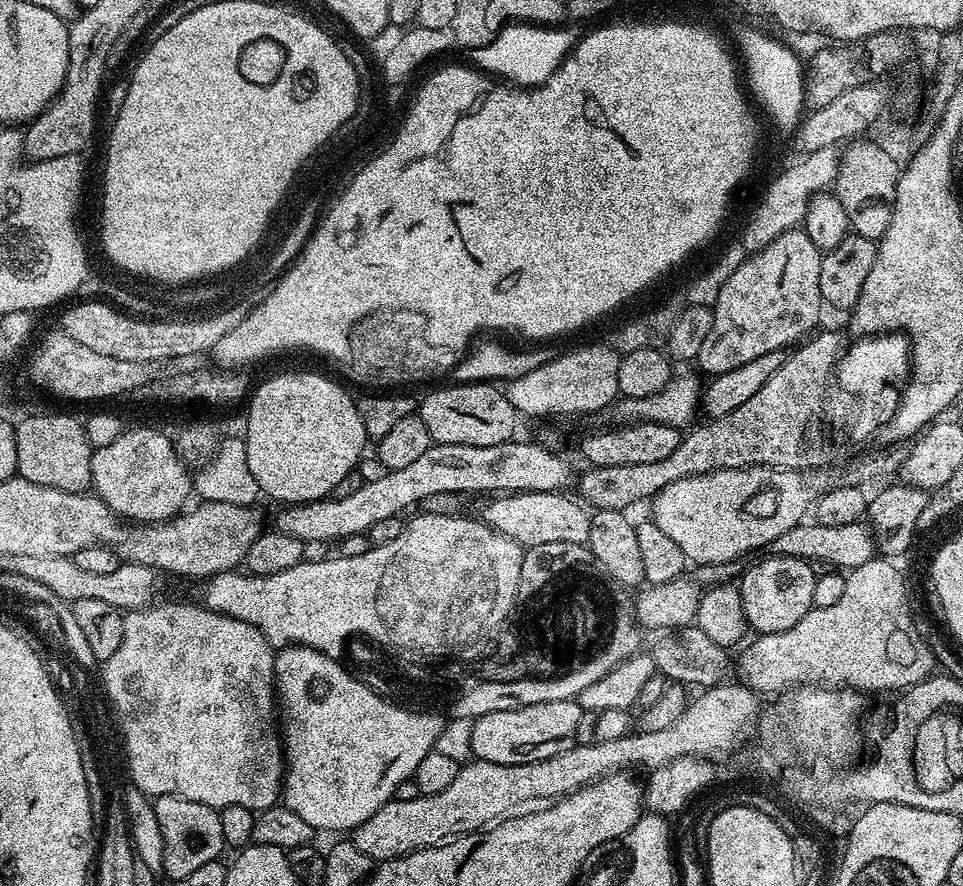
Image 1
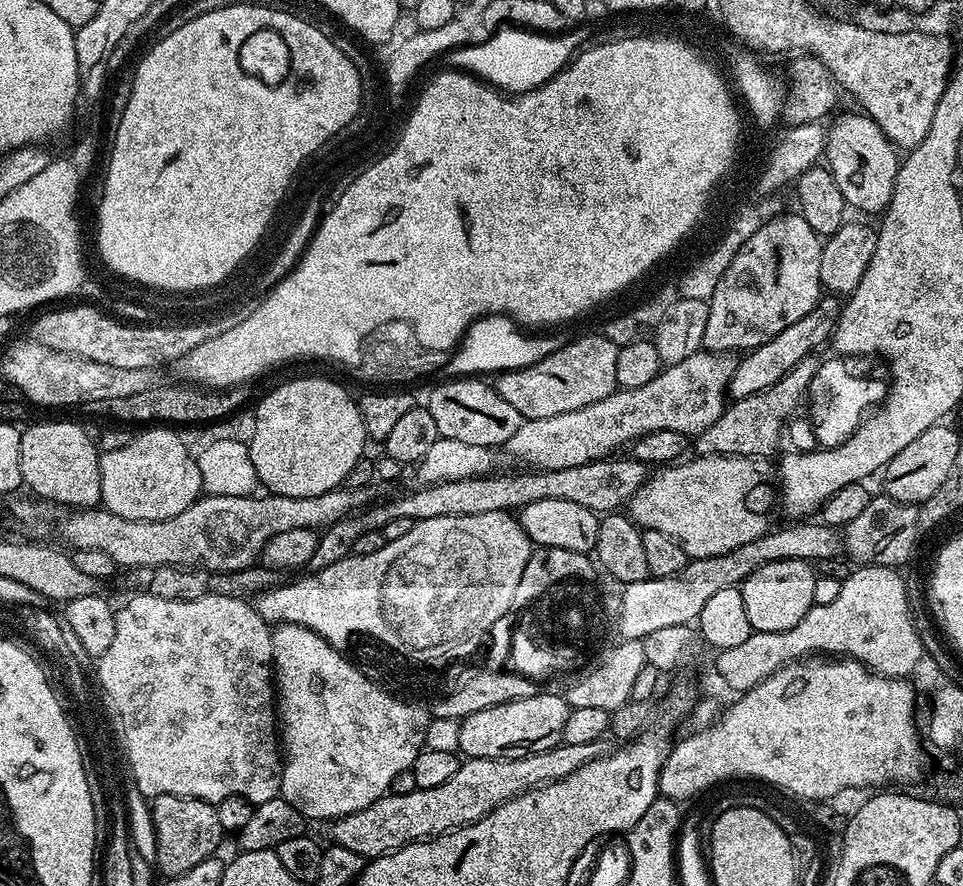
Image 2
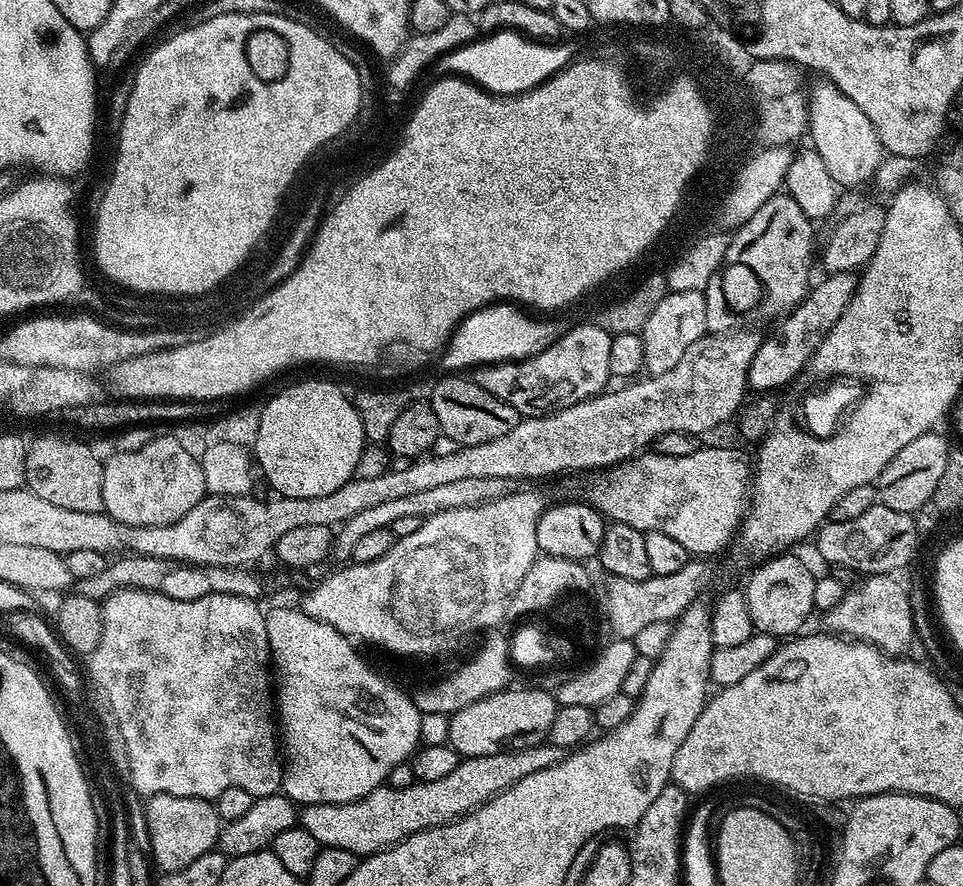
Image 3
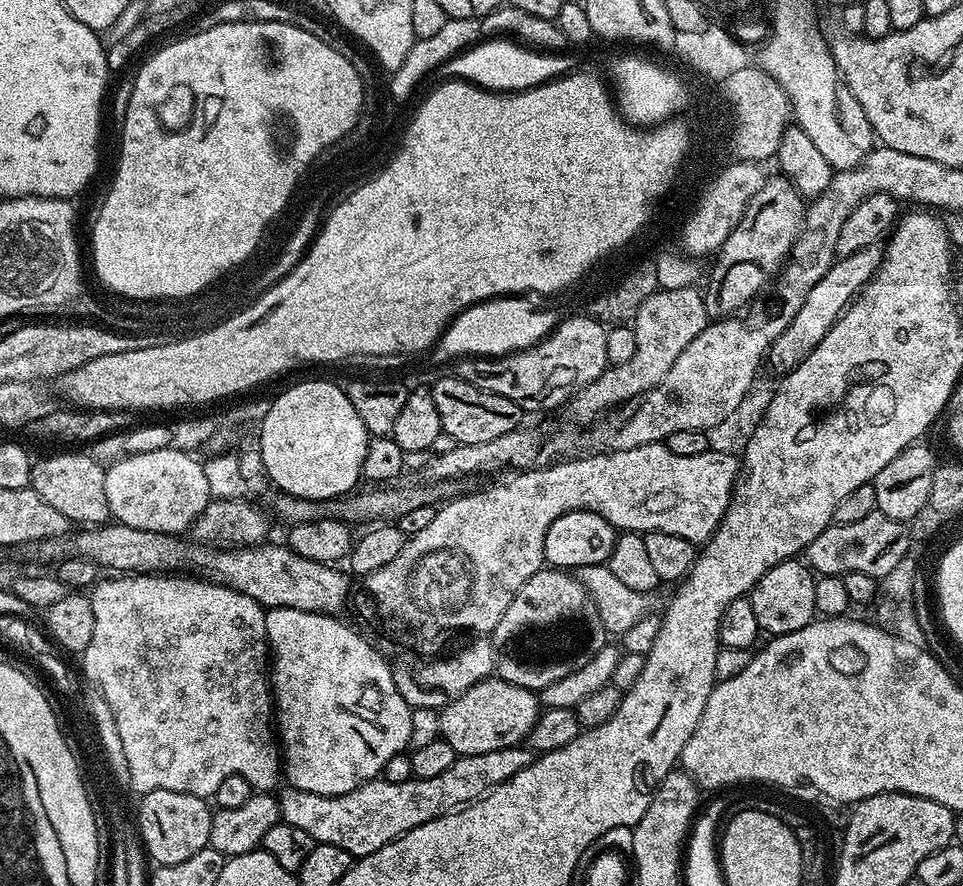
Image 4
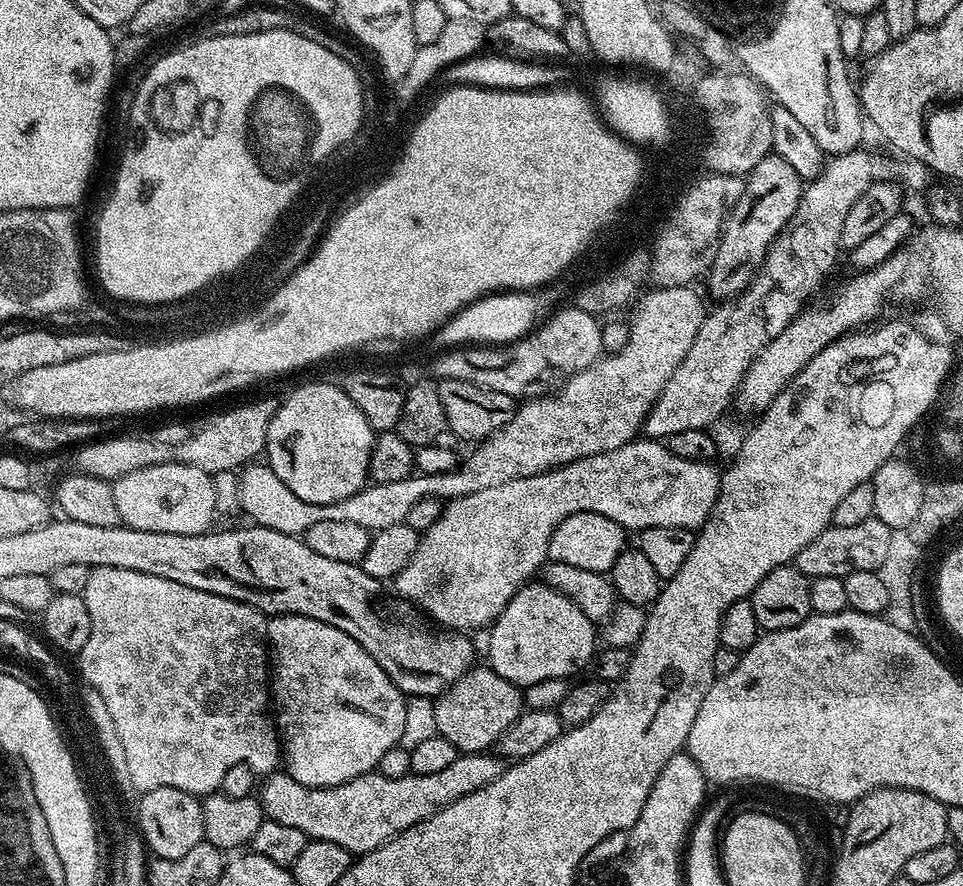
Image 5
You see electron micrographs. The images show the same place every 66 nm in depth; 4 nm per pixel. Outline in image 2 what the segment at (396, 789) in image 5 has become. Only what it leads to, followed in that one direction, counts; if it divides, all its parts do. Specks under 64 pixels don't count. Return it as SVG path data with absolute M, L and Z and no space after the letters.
M561 742L550 750L528 752L522 758L465 759L458 766L458 771L447 782L442 782L442 786L417 787L414 794L389 794L378 798L378 802L370 802L366 810L331 821L331 843L346 846L346 850L354 850L354 854L359 856L375 858L407 844L415 844L418 840L443 836L455 828L478 822L499 804L513 800L529 788L552 784L574 774L574 770L586 766L586 762L601 756L600 747L599 743L570 746Z

